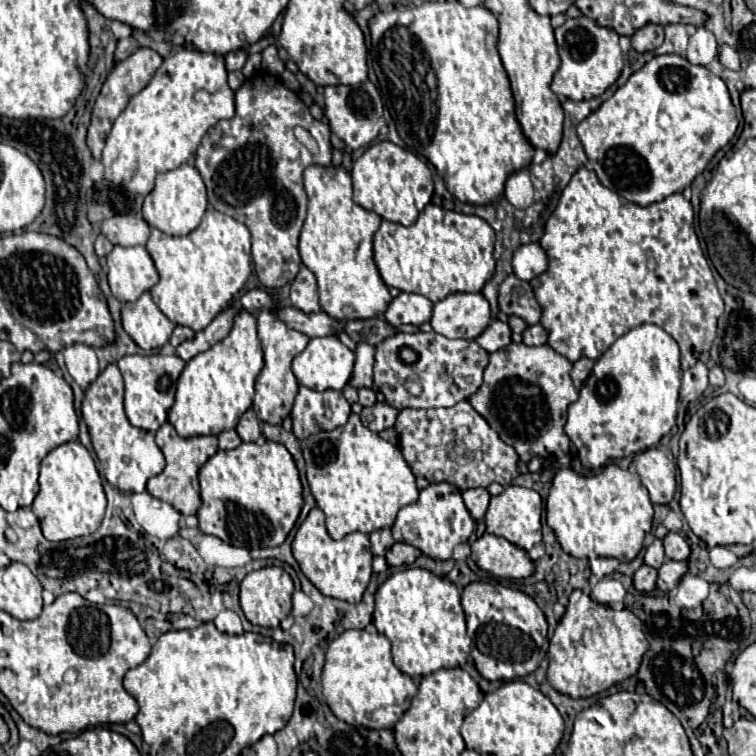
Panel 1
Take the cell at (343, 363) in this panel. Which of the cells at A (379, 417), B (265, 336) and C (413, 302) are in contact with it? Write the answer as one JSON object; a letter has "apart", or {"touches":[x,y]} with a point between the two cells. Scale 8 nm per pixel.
{"A":"apart","B":{"touches":[293,359]},"C":"apart"}

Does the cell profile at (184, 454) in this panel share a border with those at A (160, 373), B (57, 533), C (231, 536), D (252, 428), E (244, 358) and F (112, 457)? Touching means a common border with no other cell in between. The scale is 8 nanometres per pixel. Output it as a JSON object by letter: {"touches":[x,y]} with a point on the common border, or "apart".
{"A":{"touches":[160,426]},"B":"apart","C":{"touches":[198,479]},"D":"apart","E":{"touches":[188,436]},"F":{"touches":[164,462]}}

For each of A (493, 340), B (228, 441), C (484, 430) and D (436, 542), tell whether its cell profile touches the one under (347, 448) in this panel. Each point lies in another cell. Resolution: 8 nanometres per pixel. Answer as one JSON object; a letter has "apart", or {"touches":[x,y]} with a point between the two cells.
{"A":"apart","B":"apart","C":{"touches":[405,461]},"D":{"touches":[404,506]}}

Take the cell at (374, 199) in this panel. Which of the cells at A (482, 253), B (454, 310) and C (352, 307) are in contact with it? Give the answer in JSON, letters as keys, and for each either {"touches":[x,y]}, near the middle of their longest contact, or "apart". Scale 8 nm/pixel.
{"A":{"touches":[404,224]},"B":"apart","C":{"touches":[360,204]}}

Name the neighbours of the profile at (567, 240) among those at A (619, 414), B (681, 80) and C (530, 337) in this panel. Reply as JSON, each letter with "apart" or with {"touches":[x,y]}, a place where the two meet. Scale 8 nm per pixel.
{"A":{"touches":[653,324]},"B":{"touches":[627,199]},"C":{"touches":[545,330]}}

